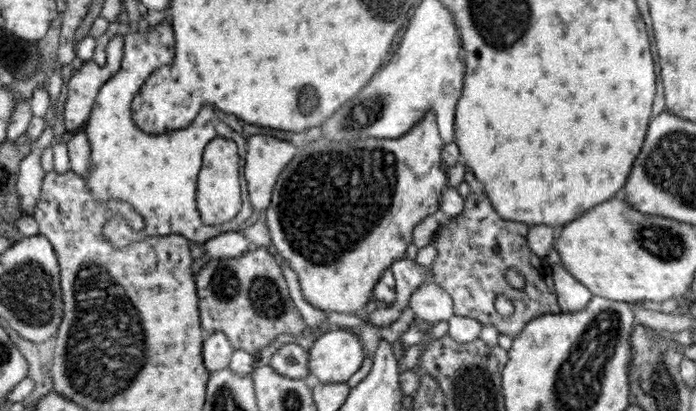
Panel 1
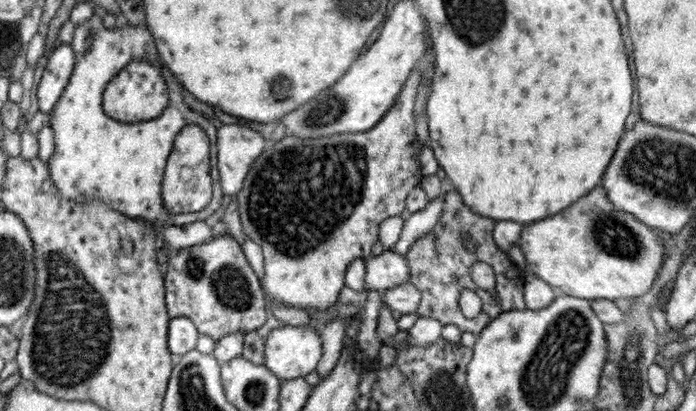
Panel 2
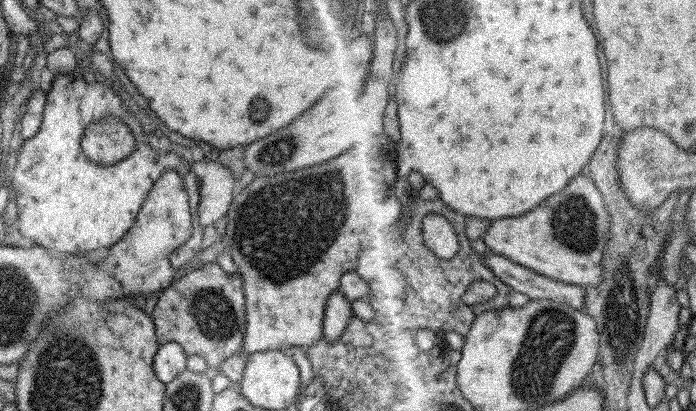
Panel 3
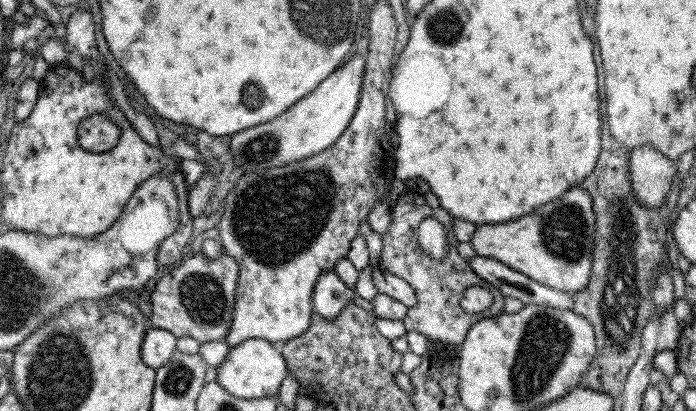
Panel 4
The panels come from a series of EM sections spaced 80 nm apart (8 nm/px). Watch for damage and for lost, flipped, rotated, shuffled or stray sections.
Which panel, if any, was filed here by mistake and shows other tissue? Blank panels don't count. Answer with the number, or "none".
none

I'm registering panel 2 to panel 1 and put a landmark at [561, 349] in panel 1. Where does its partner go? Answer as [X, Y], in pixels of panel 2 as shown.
[528, 347]

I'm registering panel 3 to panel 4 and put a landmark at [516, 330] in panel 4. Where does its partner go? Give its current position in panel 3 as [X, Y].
[518, 322]

